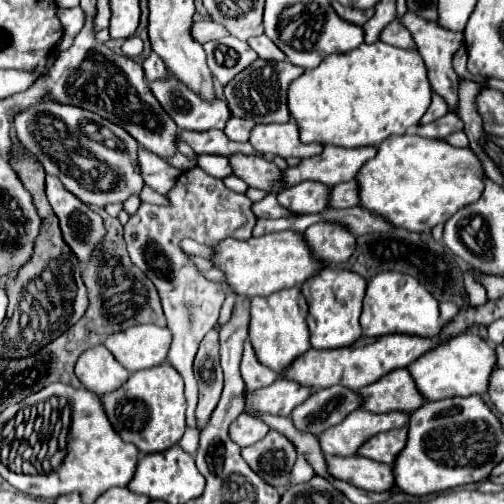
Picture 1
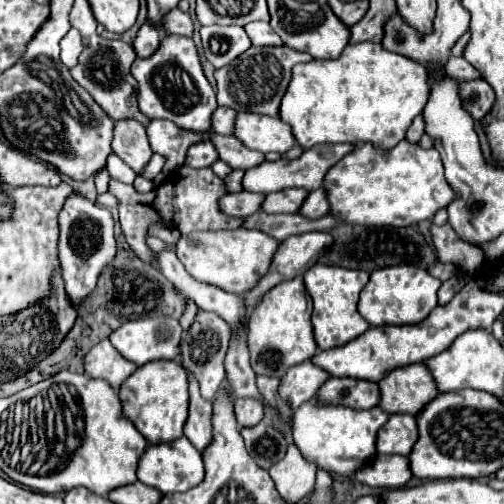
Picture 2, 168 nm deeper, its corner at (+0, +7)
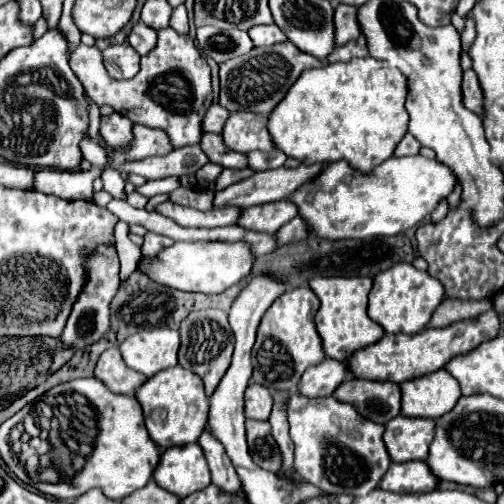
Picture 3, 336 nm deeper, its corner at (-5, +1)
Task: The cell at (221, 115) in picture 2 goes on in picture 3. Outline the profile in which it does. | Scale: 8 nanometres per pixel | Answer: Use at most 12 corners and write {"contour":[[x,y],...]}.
{"contour":[[212,103],[204,113],[202,129],[220,133],[228,111]]}

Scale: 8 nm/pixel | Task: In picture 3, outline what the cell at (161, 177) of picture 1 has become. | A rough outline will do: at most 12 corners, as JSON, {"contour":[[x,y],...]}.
{"contour":[[102,117],[100,135],[112,149],[128,145],[132,121]]}

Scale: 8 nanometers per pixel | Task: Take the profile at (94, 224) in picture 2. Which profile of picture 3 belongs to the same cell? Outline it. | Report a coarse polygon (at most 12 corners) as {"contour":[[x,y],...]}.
{"contour":[[98,247],[60,335],[72,351],[110,329],[116,249]]}

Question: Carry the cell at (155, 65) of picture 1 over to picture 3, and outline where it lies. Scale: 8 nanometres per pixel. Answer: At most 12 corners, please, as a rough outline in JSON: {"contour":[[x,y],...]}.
{"contour":[[136,23],[128,43],[146,55],[156,45],[156,31]]}

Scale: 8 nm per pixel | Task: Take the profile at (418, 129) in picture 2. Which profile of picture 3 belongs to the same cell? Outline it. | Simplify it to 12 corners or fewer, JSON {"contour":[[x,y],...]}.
{"contour":[[406,133],[396,145],[394,155],[418,155],[418,139]]}

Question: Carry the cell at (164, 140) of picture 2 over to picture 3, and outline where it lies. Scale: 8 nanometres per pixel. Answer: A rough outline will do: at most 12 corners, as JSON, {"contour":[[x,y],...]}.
{"contour":[[144,125],[132,127],[132,143],[122,147],[124,161],[168,155],[168,135]]}

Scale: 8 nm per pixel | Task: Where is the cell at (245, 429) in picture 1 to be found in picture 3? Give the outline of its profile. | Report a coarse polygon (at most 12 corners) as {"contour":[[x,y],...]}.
{"contour":[[250,383],[244,395],[246,417],[268,419],[272,395]]}

